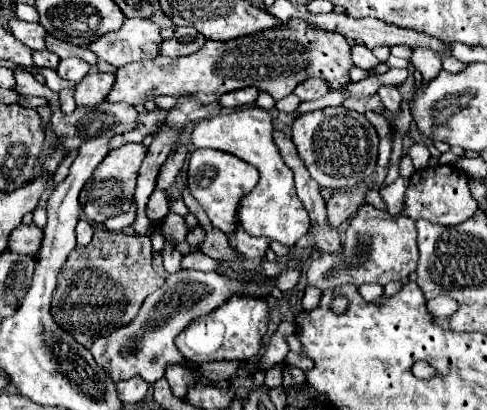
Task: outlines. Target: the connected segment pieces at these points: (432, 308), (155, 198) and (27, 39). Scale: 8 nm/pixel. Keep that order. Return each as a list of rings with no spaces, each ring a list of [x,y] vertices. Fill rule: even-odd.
[[[439,296],[439,298],[433,298],[433,300],[427,302],[427,310],[429,310],[433,320],[447,318],[447,316],[453,314],[453,310],[457,310],[457,302],[449,300],[447,296]]]
[[[155,190],[151,196],[149,196],[149,202],[147,202],[147,218],[149,220],[161,220],[165,218],[169,212],[169,198],[165,192],[161,190]]]
[[[11,18],[9,20],[9,32],[23,42],[25,46],[29,46],[31,50],[43,50],[45,48],[45,28],[41,28],[41,24],[29,24],[23,22],[19,18]]]

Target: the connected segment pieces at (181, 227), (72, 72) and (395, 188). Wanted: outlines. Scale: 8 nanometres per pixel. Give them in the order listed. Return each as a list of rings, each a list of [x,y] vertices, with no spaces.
[[[169,214],[165,218],[165,222],[161,224],[161,232],[165,234],[165,238],[169,240],[175,240],[175,242],[183,242],[185,236],[187,236],[187,224],[181,216],[177,214]]]
[[[65,58],[59,62],[57,66],[57,74],[65,80],[71,80],[71,82],[79,82],[83,80],[83,76],[91,70],[91,66],[79,58]]]
[[[399,176],[394,183],[380,190],[381,197],[387,204],[388,213],[393,217],[398,217],[403,208],[403,194],[405,194],[409,179]]]

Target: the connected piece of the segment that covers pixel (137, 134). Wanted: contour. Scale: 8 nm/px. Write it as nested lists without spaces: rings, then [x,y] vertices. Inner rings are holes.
[[[155,108],[155,110],[149,110],[145,114],[139,114],[137,126],[131,132],[123,132],[123,134],[117,134],[111,138],[111,142],[109,142],[111,148],[125,146],[127,142],[143,142],[145,136],[157,132],[157,128],[165,122],[167,114],[169,114],[169,110],[165,110],[165,108]]]

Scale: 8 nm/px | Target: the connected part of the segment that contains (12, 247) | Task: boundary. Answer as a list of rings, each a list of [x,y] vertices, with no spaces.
[[[19,224],[11,234],[9,234],[9,252],[15,254],[35,254],[41,246],[41,230],[35,224]]]

